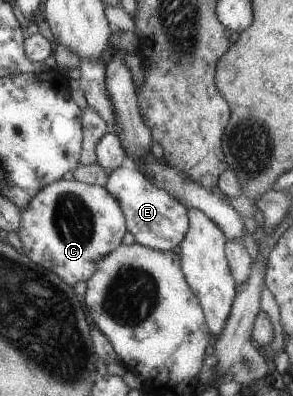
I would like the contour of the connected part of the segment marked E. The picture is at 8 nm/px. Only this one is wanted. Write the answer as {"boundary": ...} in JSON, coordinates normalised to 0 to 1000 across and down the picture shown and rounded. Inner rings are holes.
{"boundary":[[[433,414],[406,419],[365,437],[352,472],[403,513],[427,551],[433,586],[454,596],[461,614],[546,636],[573,636],[614,616],[638,583],[638,528],[570,485],[519,470],[471,427]]]}

